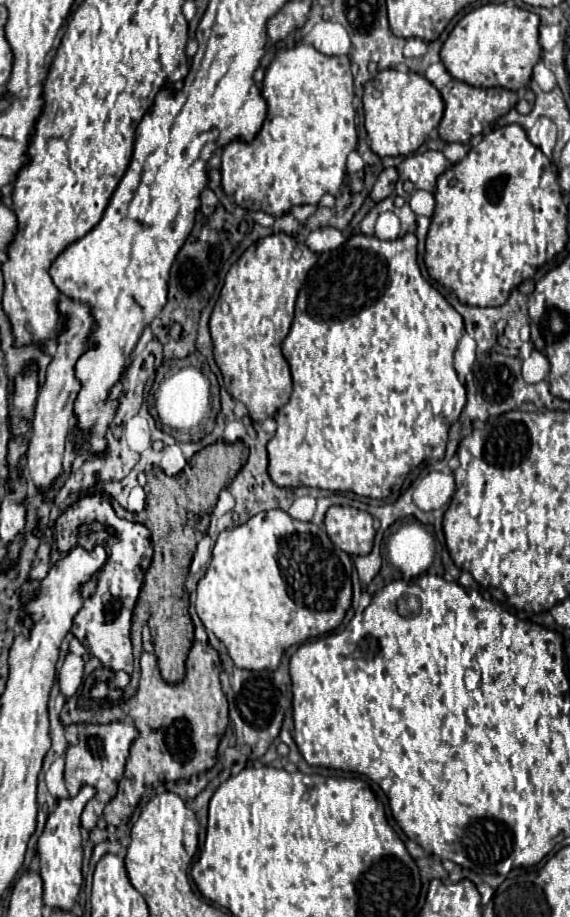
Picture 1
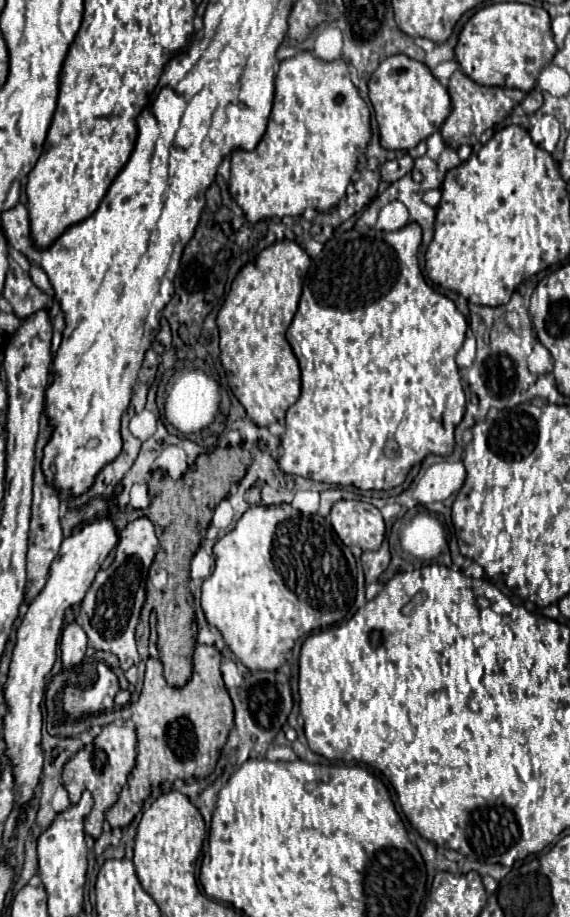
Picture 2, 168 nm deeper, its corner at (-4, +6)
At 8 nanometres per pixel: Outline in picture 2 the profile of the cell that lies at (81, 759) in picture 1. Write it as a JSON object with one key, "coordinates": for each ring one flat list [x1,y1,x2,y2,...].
{"coordinates":[[116,724,104,726,92,744,84,746,74,758,66,762,64,772,62,772,62,782,64,782,64,788,68,790,70,802,76,804,84,790,90,790,94,798,92,812,86,818,86,832,90,836,102,834,104,812,116,802,134,764,136,764,136,732,132,726,116,726]]}

